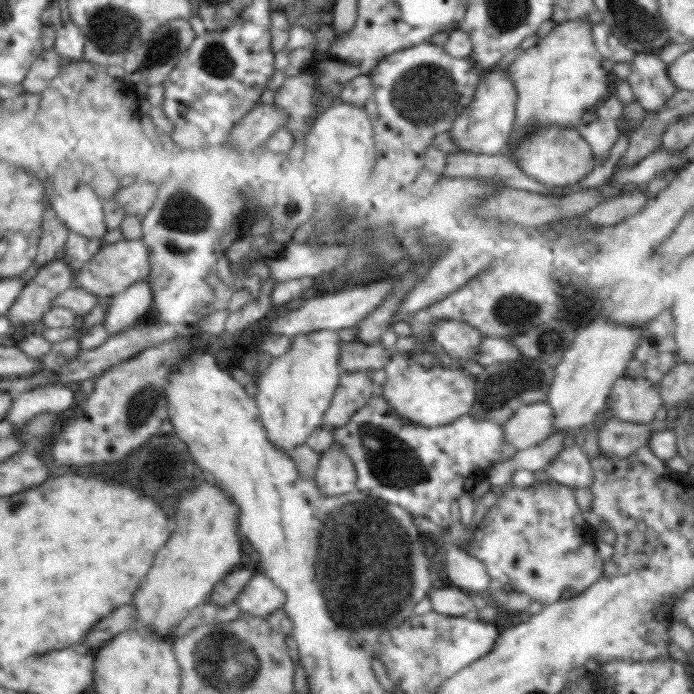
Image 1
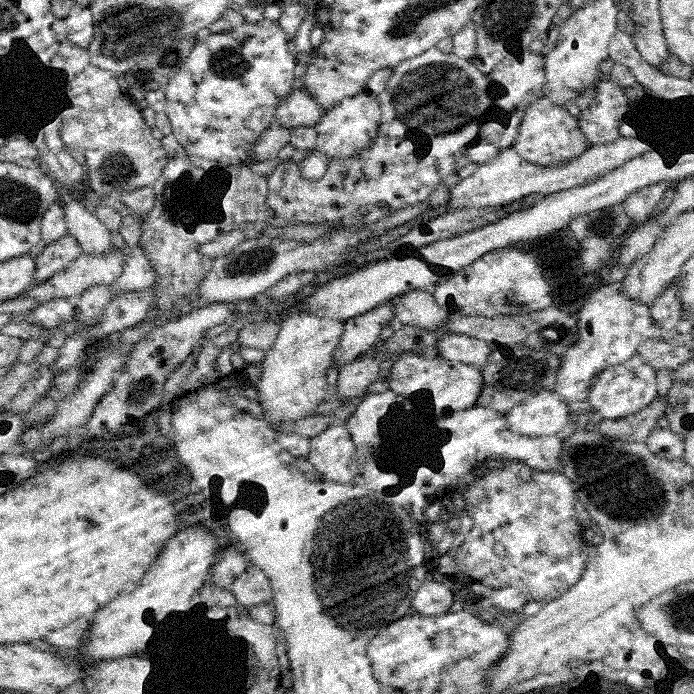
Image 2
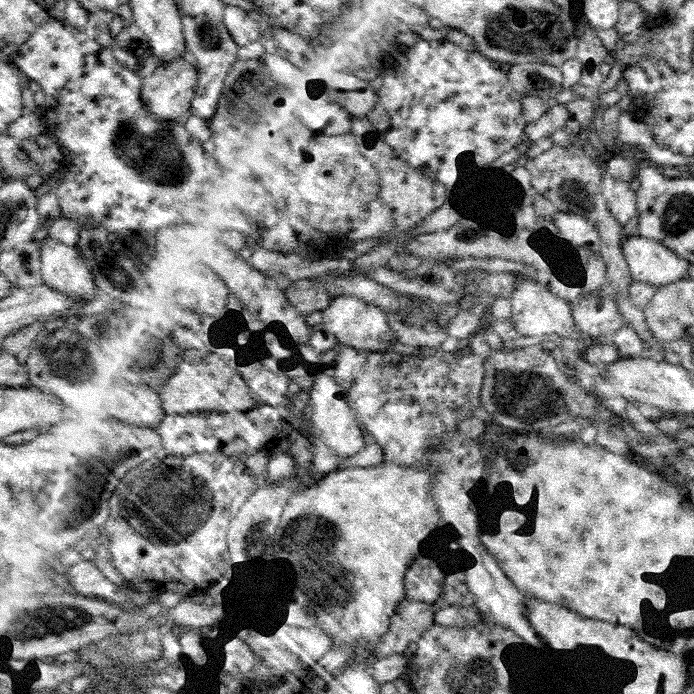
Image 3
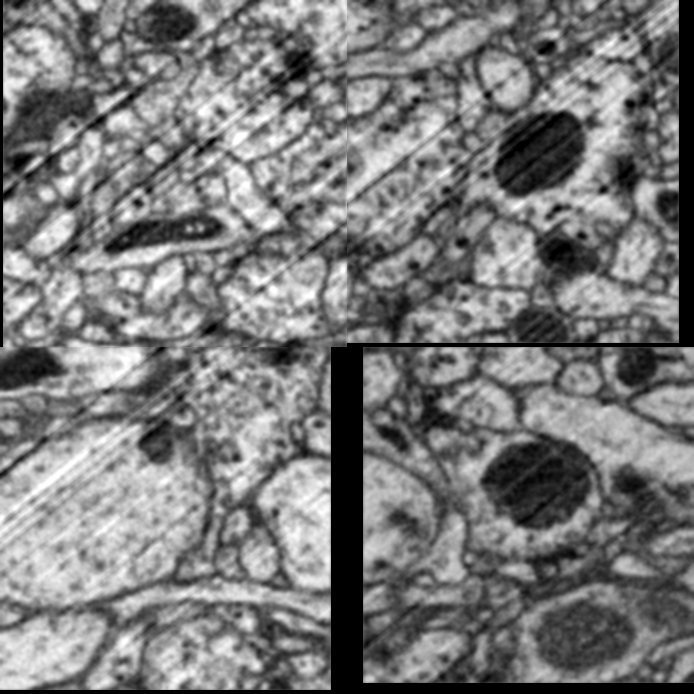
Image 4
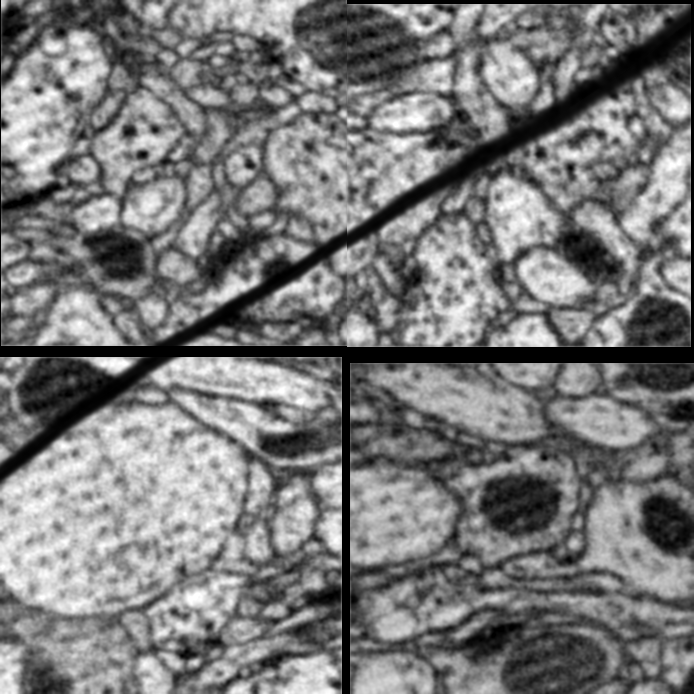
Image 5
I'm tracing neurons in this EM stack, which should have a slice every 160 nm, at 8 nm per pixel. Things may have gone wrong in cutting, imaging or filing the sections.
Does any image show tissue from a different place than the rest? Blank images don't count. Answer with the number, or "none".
none

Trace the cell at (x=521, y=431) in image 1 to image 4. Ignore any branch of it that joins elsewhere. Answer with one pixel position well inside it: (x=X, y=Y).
(x=583, y=378)

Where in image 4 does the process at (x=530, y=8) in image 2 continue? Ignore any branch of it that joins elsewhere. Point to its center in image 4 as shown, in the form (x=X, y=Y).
(x=473, y=103)

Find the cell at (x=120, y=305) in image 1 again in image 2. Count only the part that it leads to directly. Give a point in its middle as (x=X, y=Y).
(x=139, y=277)

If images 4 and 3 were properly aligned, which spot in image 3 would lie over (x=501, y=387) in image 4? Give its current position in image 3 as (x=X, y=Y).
(x=203, y=407)

